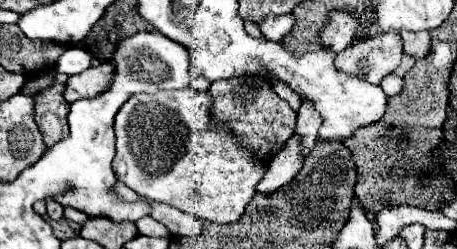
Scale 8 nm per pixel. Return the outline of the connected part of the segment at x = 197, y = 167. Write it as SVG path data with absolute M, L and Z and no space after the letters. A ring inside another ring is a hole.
M191 86L183 90L161 90L157 94L131 96L115 118L117 154L113 158L113 172L119 182L127 184L145 200L175 206L181 212L209 222L231 224L241 218L245 206L253 198L255 186L263 178L265 164L261 164L247 148L241 148L225 126L209 130L215 124L211 120L209 104L211 96L207 92L197 92Z

